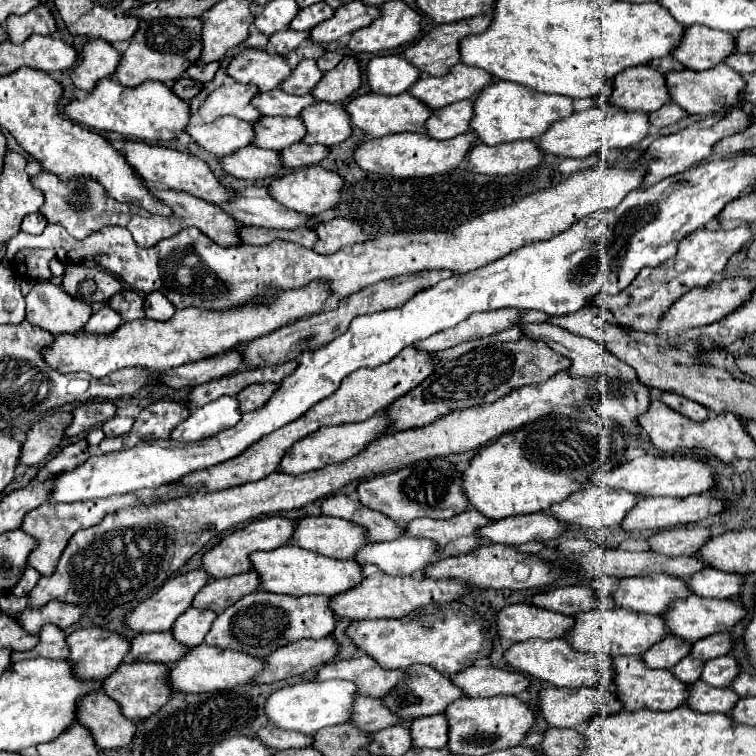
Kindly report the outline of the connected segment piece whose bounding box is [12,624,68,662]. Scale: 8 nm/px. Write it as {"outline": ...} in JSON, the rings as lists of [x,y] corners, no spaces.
{"outline":[[[46,624],[42,626],[38,634],[38,644],[28,652],[14,652],[12,662],[24,660],[24,658],[48,658],[48,660],[64,660],[68,656],[68,644],[66,644],[66,632],[62,632],[58,626]]]}

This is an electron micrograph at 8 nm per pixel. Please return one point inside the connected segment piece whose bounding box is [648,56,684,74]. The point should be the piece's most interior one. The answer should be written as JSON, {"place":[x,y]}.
{"place":[663,65]}

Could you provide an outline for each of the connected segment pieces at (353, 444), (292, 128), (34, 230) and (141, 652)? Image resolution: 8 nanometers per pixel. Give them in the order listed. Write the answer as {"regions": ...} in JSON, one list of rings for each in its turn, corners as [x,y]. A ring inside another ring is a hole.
{"regions":[[[[378,414],[376,418],[368,418],[366,422],[320,428],[320,430],[308,434],[306,438],[302,438],[300,442],[292,444],[292,448],[288,448],[288,450],[284,452],[284,458],[282,458],[280,464],[278,464],[278,472],[296,476],[296,474],[308,472],[308,470],[316,470],[316,466],[322,468],[324,464],[334,464],[334,462],[346,460],[346,458],[350,458],[352,454],[358,454],[368,442],[372,442],[372,440],[376,440],[378,436],[386,434],[386,428],[388,428],[388,418],[386,418],[386,414]]],[[[260,116],[254,124],[254,146],[268,150],[284,150],[304,136],[304,124],[298,118]]],[[[28,214],[22,224],[20,224],[20,230],[22,232],[28,232],[28,234],[42,234],[42,230],[46,228],[46,220],[42,218],[42,214]]],[[[170,632],[138,634],[136,638],[132,638],[130,646],[130,654],[134,660],[156,664],[174,664],[186,650],[188,648],[180,646],[180,642],[176,642]]]]}

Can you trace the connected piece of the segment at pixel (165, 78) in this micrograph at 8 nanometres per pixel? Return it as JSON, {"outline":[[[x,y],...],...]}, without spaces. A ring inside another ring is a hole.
{"outline":[[[162,18],[162,20],[150,20],[142,22],[136,34],[130,38],[128,48],[122,52],[120,64],[116,66],[116,72],[112,74],[122,86],[136,86],[144,80],[158,80],[164,84],[172,84],[180,74],[186,70],[186,66],[194,64],[200,56],[202,42],[200,42],[200,18]]]}

